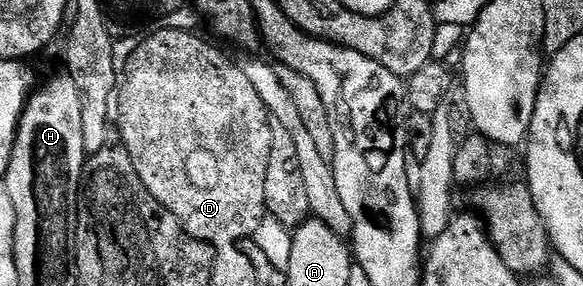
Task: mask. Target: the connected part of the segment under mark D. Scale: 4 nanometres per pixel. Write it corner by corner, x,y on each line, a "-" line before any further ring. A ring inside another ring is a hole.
160,29
152,33
132,53
128,61
128,70
123,70
122,80
114,94
114,125
120,128
119,140
134,163
134,171
138,171
138,179
182,223
182,227
194,239
204,241
208,245
217,247
235,246
238,241
252,239
259,224
268,212
266,207
266,167
270,167
270,123
268,122
268,108
258,99
258,91
246,79
243,68
235,65
220,49
215,49
208,41
187,33
184,29

